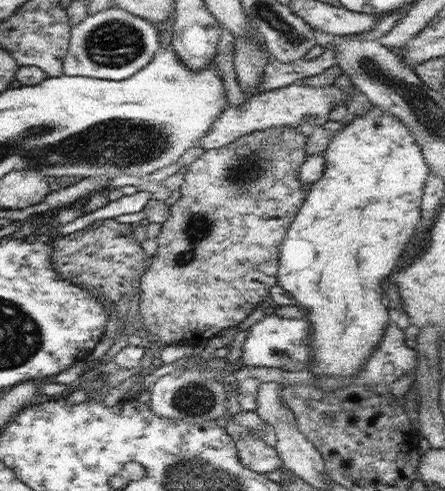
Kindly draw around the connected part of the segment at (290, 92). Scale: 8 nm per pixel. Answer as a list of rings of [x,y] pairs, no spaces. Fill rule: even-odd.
[[[304,81],[259,94],[247,95],[246,102],[242,107],[225,105],[218,121],[212,125],[208,134],[199,140],[198,147],[204,149],[220,148],[238,140],[241,136],[270,127],[286,127],[286,125],[300,127],[303,124],[320,126],[329,120],[330,109],[335,104],[344,103],[346,99],[347,94],[338,88],[336,83],[318,87]]]

